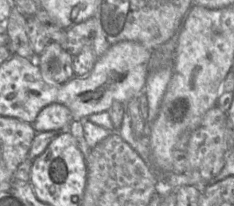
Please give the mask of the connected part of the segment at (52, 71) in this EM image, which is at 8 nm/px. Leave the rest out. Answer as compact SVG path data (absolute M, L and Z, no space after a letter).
M51 41L39 56L30 59L35 62L43 79L51 85L63 85L74 75L74 57L55 41Z

